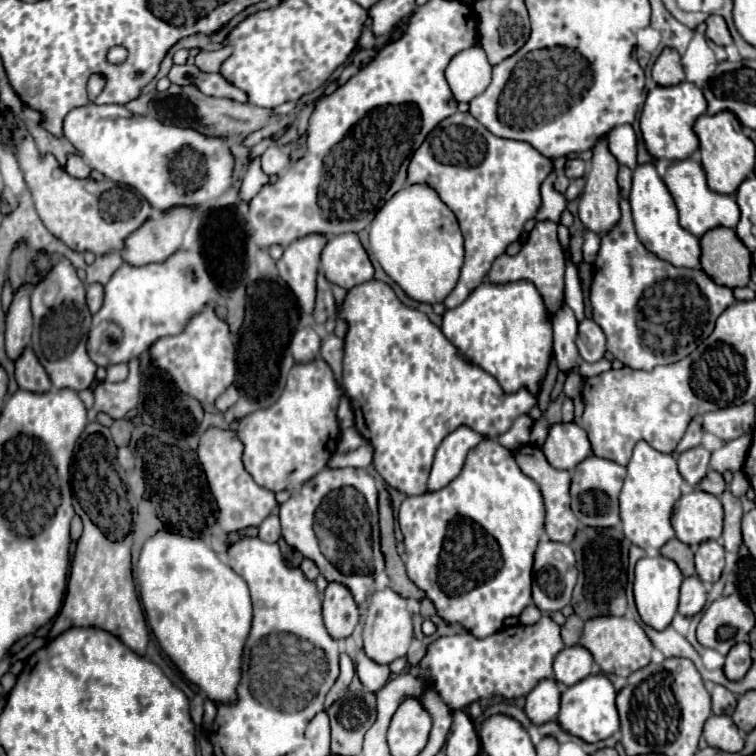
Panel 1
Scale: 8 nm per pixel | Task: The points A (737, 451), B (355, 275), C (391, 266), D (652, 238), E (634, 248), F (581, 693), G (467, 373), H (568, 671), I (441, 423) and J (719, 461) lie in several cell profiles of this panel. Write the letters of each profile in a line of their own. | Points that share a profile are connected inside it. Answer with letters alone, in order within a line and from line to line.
A J
B
C
D
E
F
G I
H

